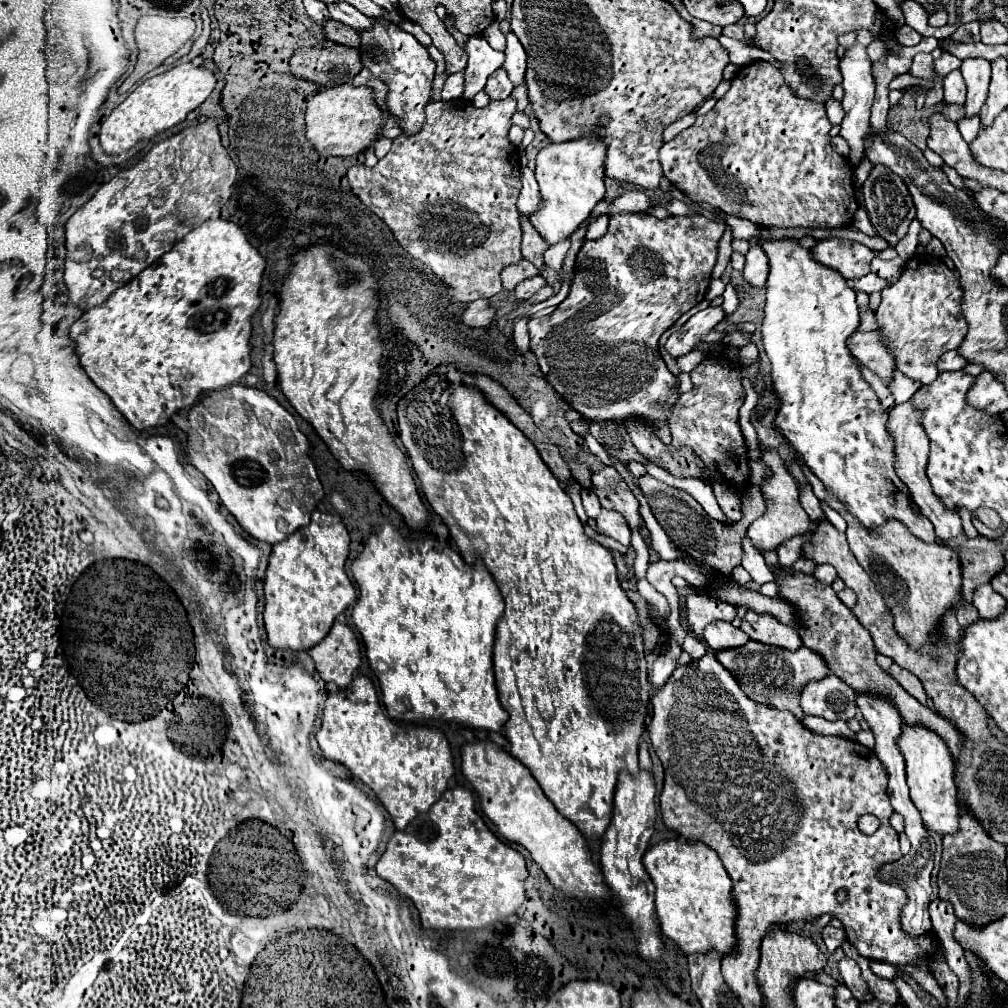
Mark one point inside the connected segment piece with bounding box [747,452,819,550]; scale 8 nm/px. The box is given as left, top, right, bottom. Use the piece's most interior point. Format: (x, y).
(785, 518)

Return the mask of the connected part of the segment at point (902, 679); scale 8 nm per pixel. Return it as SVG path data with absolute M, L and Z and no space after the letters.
M891 664L891 668L887 670L913 698L917 698L921 704L927 704L927 700L929 700L929 696L927 696L927 692L925 692L925 688L923 688L923 684L919 682L919 678L917 676L913 676L909 670L903 670L903 668L899 668L897 664Z

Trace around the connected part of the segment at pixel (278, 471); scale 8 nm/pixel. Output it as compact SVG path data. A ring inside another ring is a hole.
M241 384L209 392L189 410L187 436L191 464L213 484L223 506L237 518L247 534L261 542L277 544L291 536L297 528L309 524L311 510L315 510L317 502L323 498L323 486L319 482L317 468L307 454L307 438L299 432L295 418L275 398L263 390Z

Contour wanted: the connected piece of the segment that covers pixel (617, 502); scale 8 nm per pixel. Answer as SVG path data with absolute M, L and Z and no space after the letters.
M605 466L593 472L593 492L599 496L603 508L623 514L631 530L641 528L639 502L615 468Z

